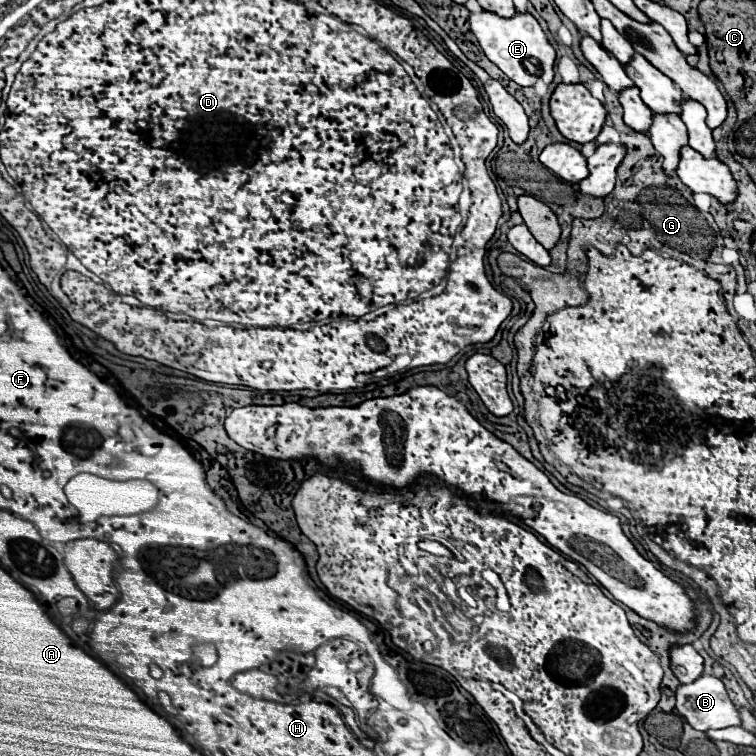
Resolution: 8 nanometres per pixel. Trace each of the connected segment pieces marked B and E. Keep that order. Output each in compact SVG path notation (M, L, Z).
M700 676L692 684L682 684L676 692L676 710L694 730L740 726L738 708L732 704L722 680Z
M480 12L470 16L470 28L478 38L488 60L496 64L518 86L534 86L538 78L542 78L544 84L550 84L554 80L556 50L552 48L550 40L546 38L544 30L540 28L534 16L516 14L506 20L496 16L494 12Z

